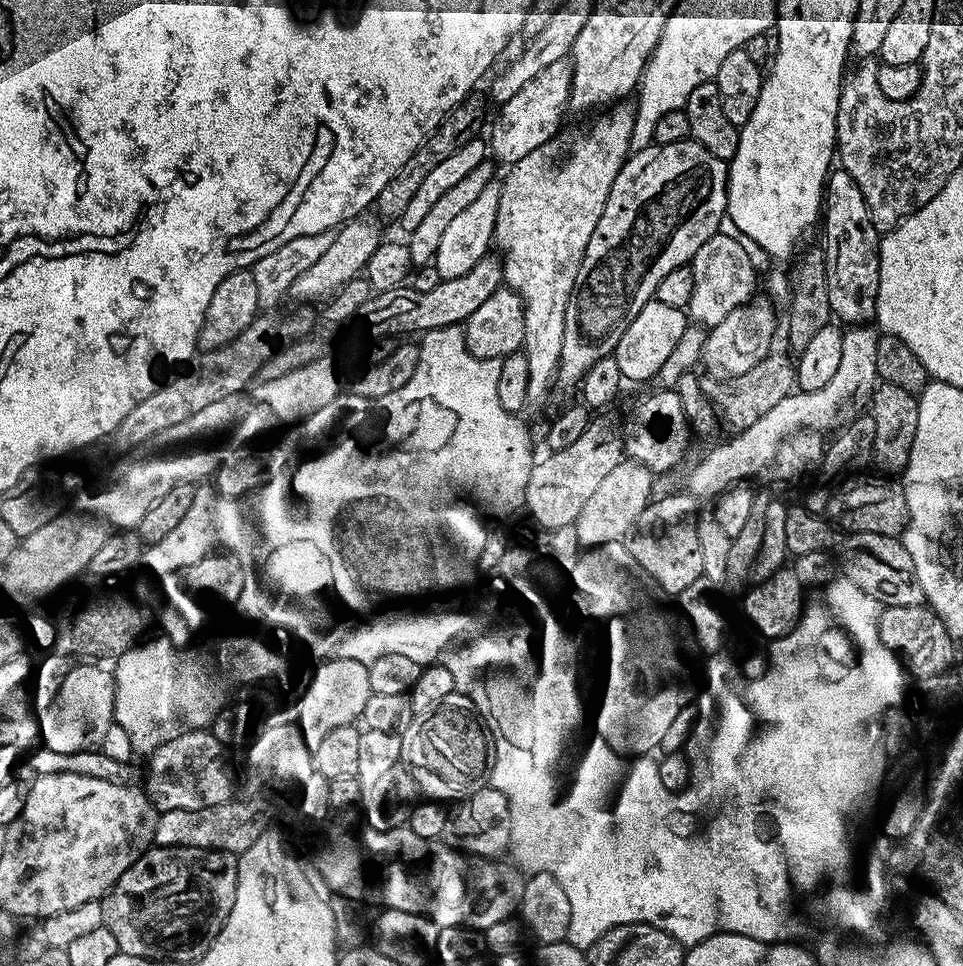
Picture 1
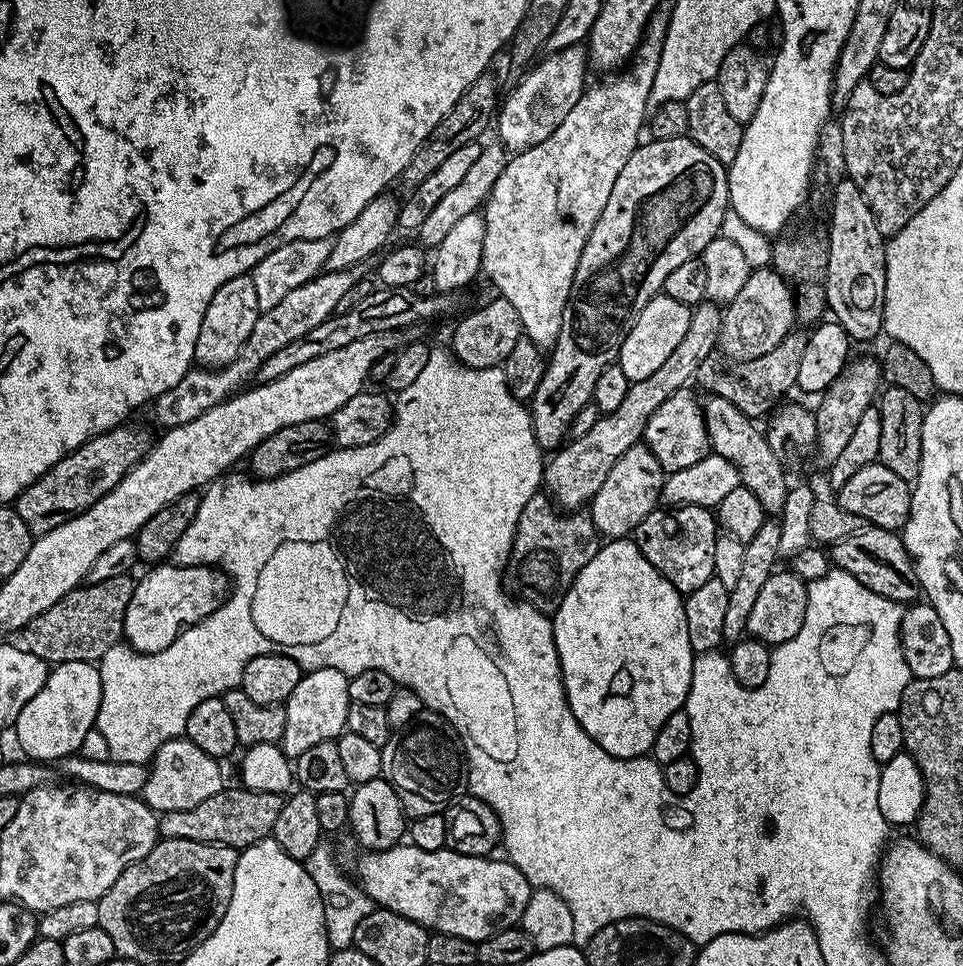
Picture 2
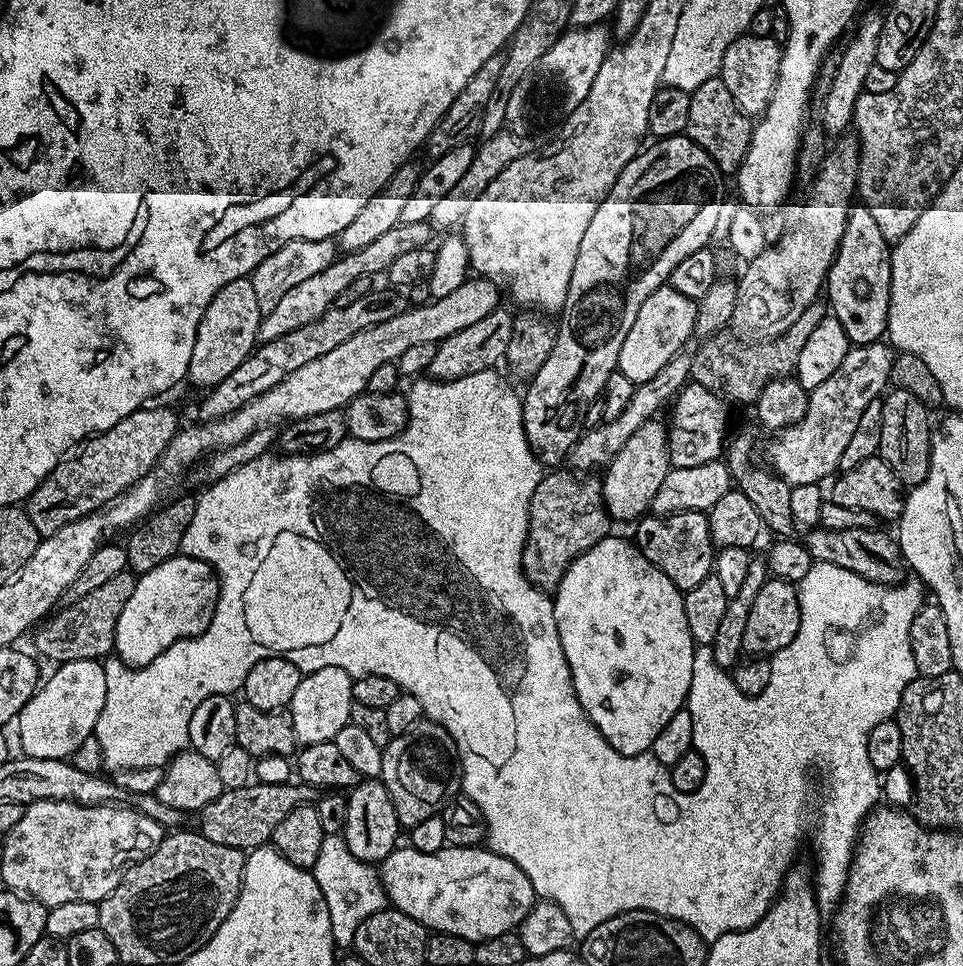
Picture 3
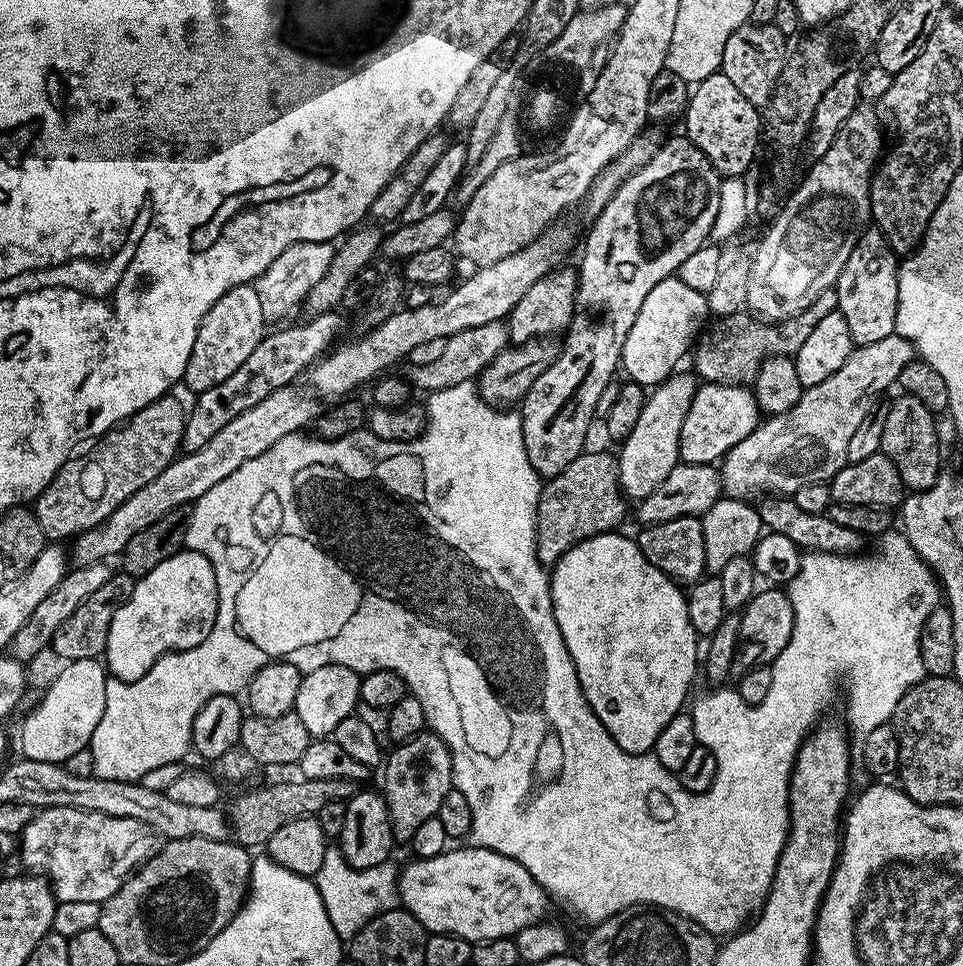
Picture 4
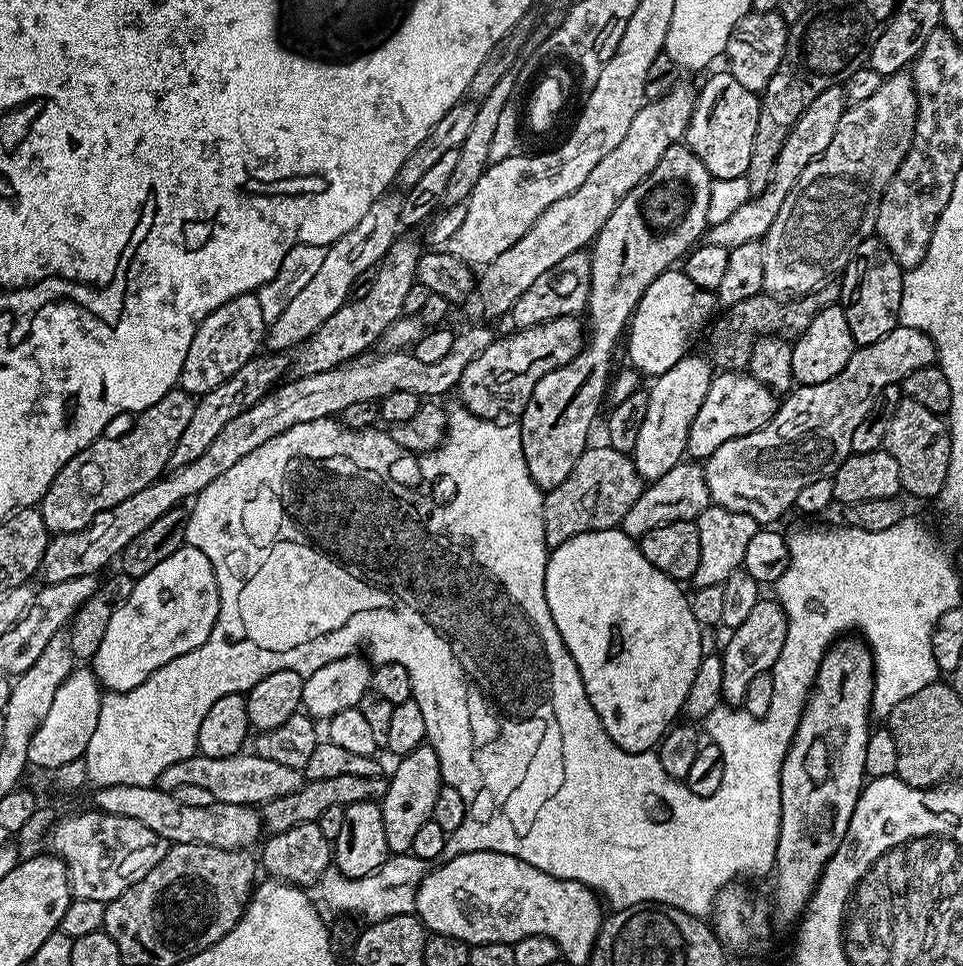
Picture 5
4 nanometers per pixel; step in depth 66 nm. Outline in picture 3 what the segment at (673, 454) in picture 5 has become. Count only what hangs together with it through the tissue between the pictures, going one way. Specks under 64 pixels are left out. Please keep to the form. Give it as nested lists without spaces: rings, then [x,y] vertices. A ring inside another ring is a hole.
[[[656,418],[650,419],[641,428],[634,430],[634,434],[630,434],[626,446],[622,446],[622,450],[618,450],[618,454],[608,463],[607,469],[603,473],[604,507],[608,509],[608,515],[613,521],[629,520],[629,522],[635,522],[641,519],[651,509],[654,494],[658,494],[658,486],[662,486],[662,482],[666,479],[670,467],[668,462],[668,429],[658,421],[659,419]]]

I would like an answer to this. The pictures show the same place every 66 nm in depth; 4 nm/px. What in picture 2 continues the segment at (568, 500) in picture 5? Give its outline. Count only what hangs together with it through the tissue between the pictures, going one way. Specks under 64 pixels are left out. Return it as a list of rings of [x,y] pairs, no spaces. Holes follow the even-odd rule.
[[[534,495],[526,506],[522,506],[522,514],[516,523],[512,552],[506,565],[507,587],[539,612],[555,614],[562,606],[568,587],[582,566],[598,554],[601,543],[591,515],[580,510],[560,511],[547,495]]]

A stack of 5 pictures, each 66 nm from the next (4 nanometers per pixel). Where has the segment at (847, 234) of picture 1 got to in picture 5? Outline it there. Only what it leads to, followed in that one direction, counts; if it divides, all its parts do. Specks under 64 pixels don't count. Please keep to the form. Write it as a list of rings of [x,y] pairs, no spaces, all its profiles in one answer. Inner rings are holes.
[[[873,234],[859,244],[850,258],[840,280],[839,303],[850,325],[852,343],[856,346],[873,344],[878,338],[886,338],[900,324],[900,303],[904,289],[904,272],[890,250]]]

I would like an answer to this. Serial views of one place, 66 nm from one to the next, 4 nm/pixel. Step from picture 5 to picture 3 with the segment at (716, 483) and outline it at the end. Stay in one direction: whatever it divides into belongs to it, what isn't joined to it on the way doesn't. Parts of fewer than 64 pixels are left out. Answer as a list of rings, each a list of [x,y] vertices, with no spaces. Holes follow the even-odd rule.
[[[884,342],[849,347],[842,366],[838,366],[822,386],[809,391],[805,416],[771,437],[767,463],[772,471],[790,485],[827,481],[839,469],[842,450],[850,443],[862,410],[889,387],[893,359],[893,349]]]

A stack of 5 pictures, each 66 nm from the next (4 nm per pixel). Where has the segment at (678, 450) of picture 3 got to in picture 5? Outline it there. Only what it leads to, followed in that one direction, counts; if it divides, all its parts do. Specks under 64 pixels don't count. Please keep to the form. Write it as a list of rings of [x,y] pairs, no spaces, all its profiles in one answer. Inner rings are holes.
[[[717,371],[710,382],[710,390],[706,390],[706,398],[702,398],[698,415],[694,422],[690,422],[687,455],[700,462],[707,460],[714,450],[718,450],[718,446],[722,446],[722,442],[730,442],[730,438],[742,438],[746,434],[754,434],[754,430],[762,430],[762,426],[774,418],[777,407],[777,393],[747,371]]]

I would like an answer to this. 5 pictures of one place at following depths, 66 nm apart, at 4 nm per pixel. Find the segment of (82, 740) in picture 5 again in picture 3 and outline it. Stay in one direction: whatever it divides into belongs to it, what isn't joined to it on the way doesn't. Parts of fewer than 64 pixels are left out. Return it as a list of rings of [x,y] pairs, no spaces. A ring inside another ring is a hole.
[[[100,660],[66,661],[57,672],[37,687],[18,717],[20,724],[19,751],[34,758],[67,760],[74,750],[96,731],[98,714],[106,702],[106,674]]]

